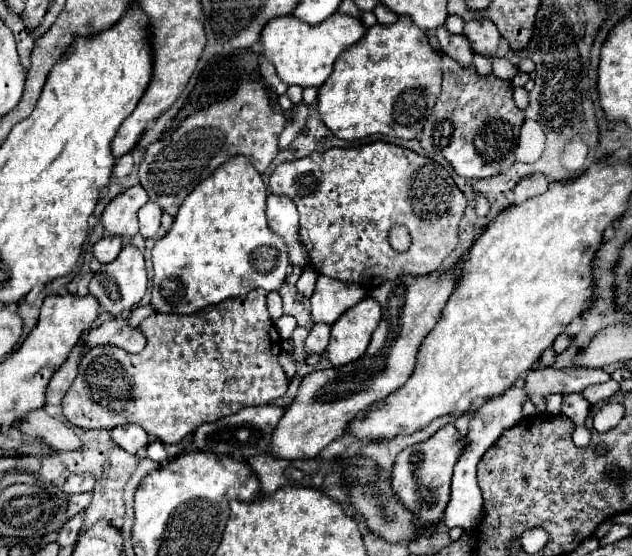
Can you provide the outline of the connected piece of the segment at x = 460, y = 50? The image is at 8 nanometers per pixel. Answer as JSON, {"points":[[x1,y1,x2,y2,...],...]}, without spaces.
{"points":[[438,27,436,29,436,37,438,37,440,45,442,45,442,51,448,57,452,57,454,61,458,61,462,67,472,65,474,53,472,53,472,49,470,49,470,45,468,45,468,41,466,41,464,35,452,35,452,33,446,31,446,27]]}

